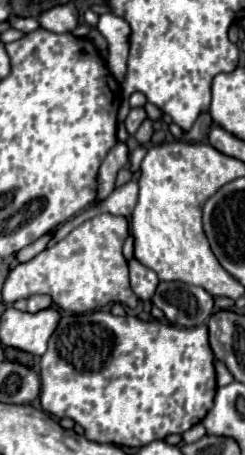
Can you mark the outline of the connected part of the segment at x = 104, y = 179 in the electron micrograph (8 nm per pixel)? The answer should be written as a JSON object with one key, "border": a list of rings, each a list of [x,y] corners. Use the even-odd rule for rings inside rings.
{"border":[[[118,141],[110,153],[106,155],[100,173],[98,173],[98,199],[106,199],[114,191],[114,179],[118,169],[122,169],[128,163],[128,145],[124,141]]]}

